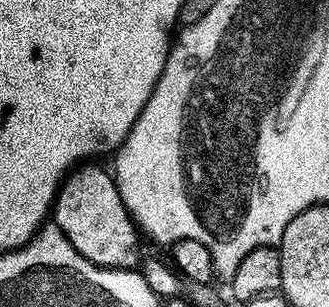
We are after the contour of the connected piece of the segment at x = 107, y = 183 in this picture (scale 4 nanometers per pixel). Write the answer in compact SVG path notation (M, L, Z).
M80 165L64 179L53 205L53 222L69 238L70 244L94 264L136 269L141 253L136 246L138 231L134 219L120 196L114 177L93 165Z

